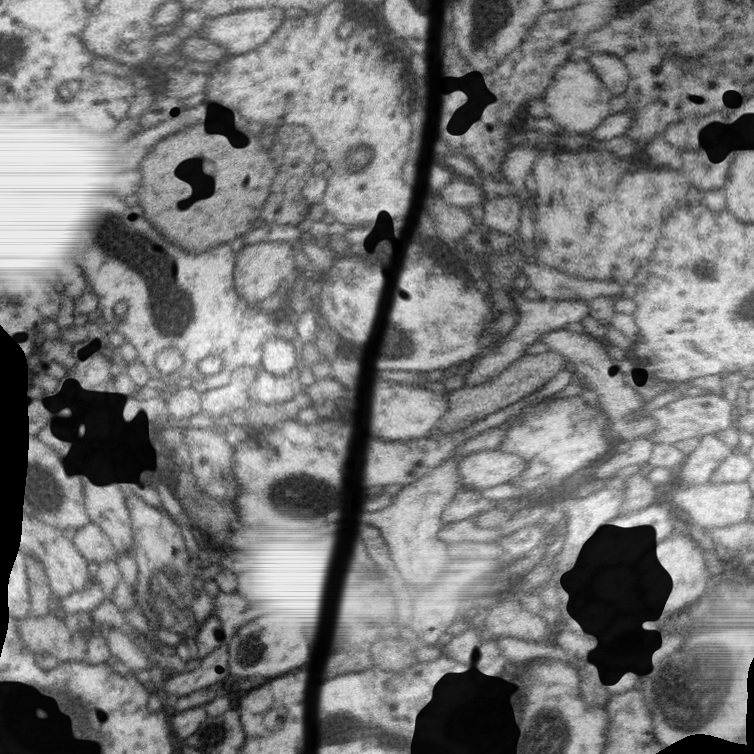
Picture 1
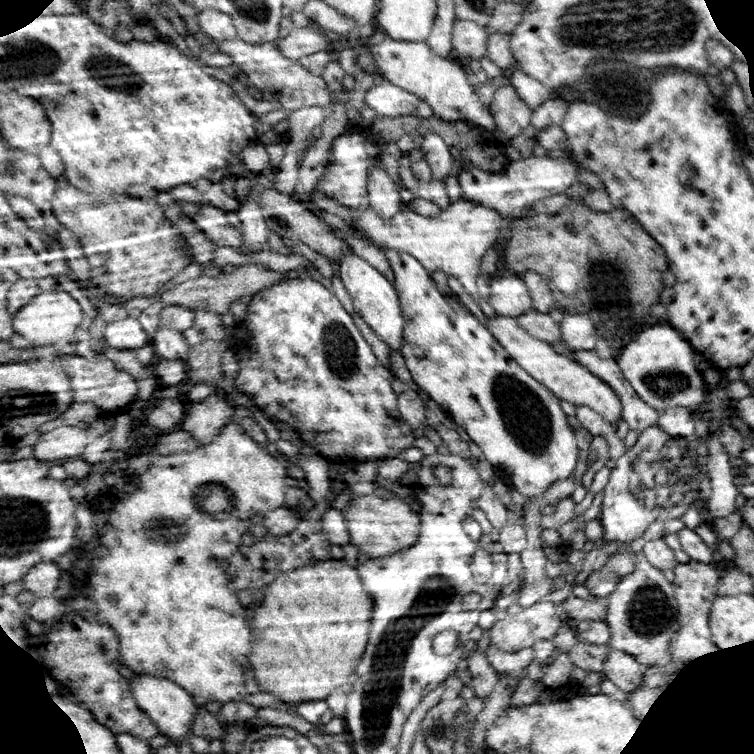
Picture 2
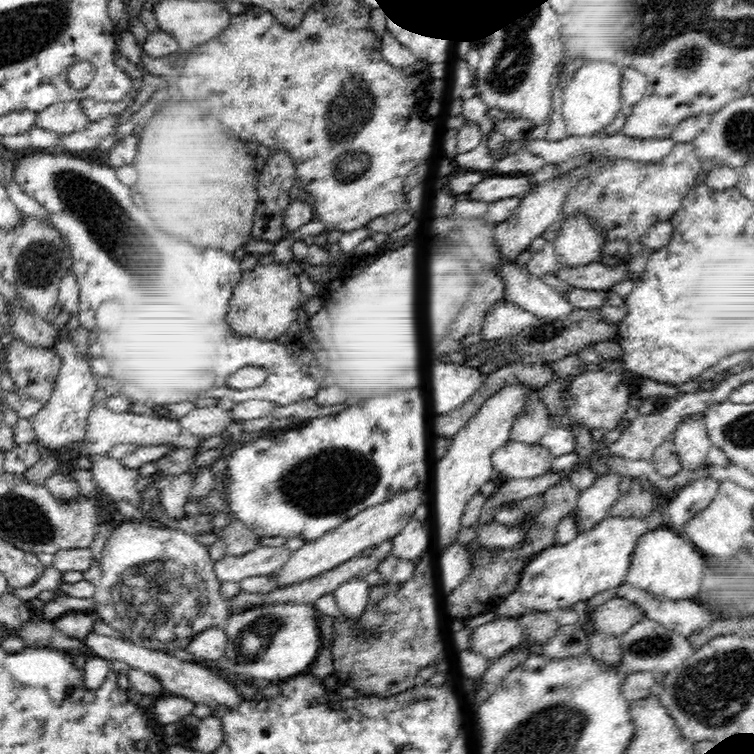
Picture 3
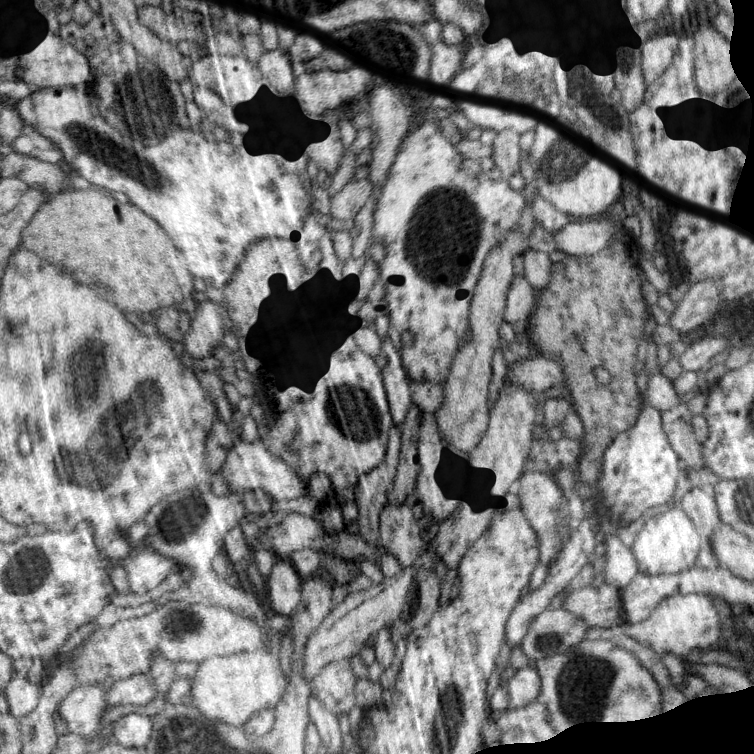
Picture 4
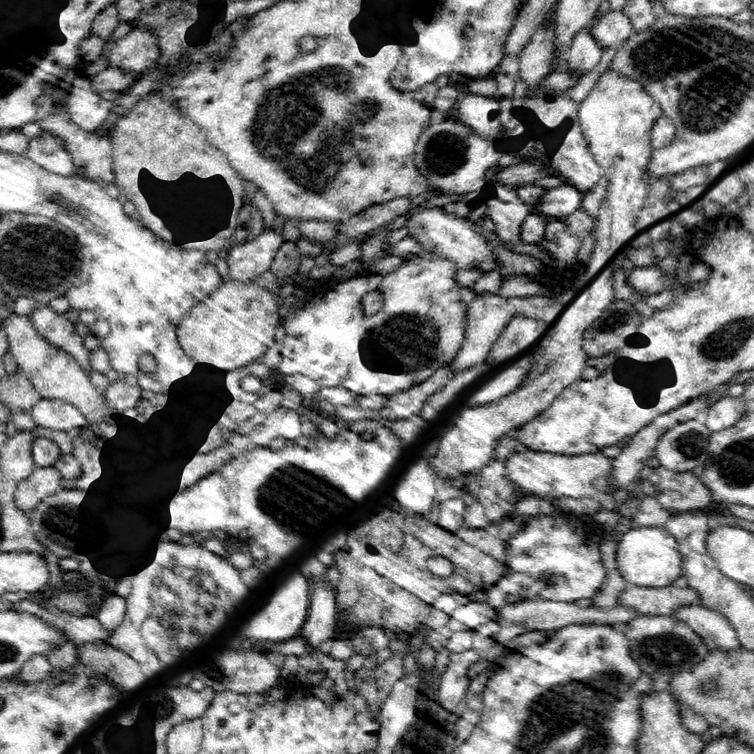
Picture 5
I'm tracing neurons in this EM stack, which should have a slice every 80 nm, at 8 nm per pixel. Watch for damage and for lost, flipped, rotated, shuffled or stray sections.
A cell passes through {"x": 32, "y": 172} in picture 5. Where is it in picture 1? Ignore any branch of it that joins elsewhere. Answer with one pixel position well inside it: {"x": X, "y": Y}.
{"x": 169, "y": 300}

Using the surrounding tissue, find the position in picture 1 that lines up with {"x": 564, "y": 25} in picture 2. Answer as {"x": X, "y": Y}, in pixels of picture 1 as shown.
{"x": 557, "y": 708}

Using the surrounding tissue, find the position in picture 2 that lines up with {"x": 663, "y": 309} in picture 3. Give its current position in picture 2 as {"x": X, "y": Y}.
{"x": 191, "y": 148}

